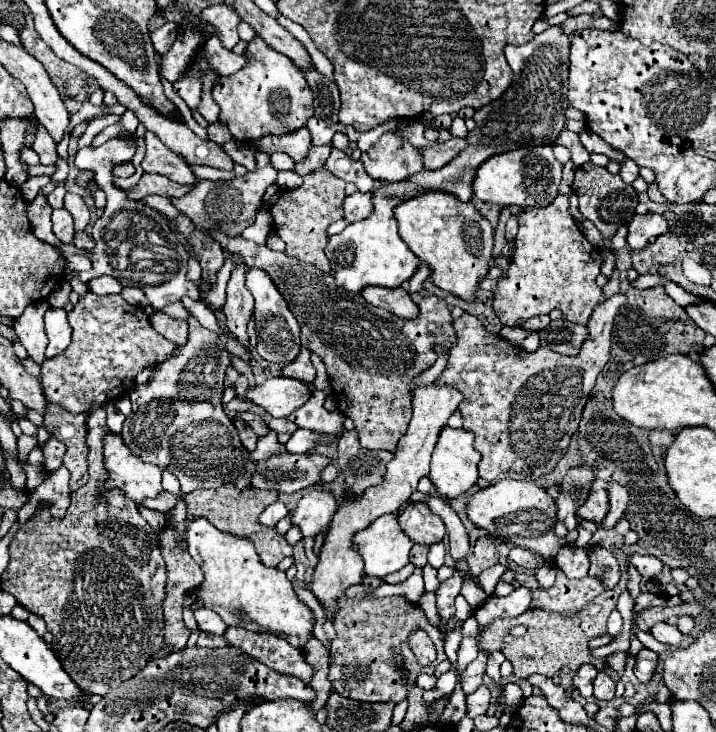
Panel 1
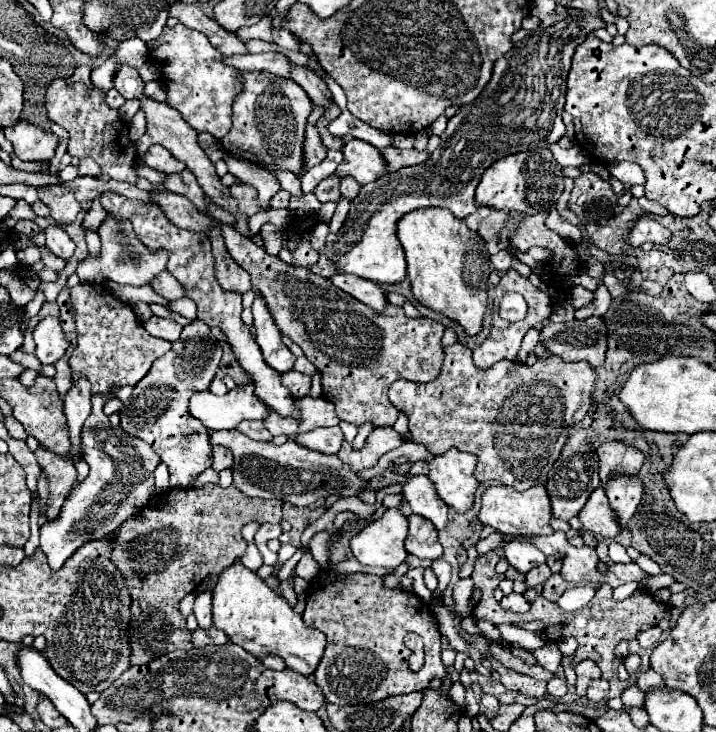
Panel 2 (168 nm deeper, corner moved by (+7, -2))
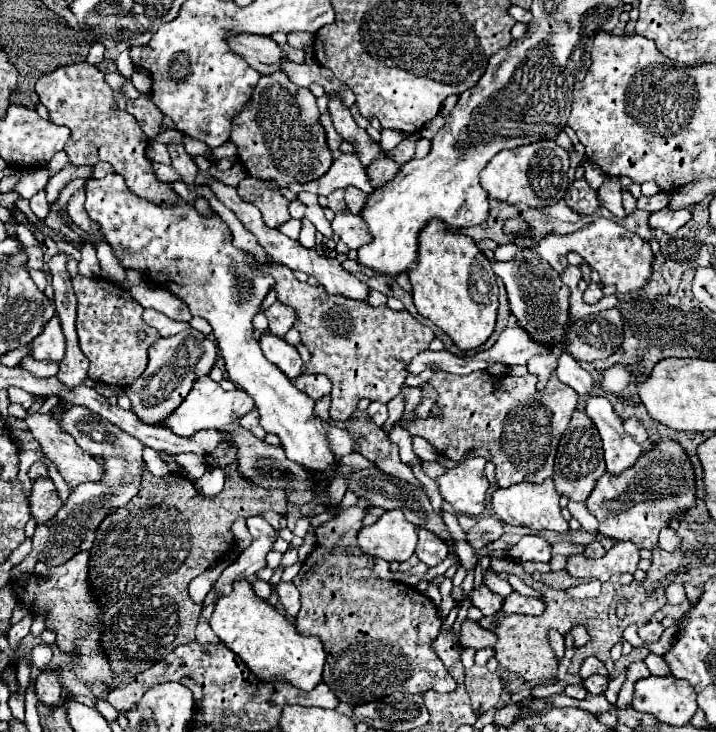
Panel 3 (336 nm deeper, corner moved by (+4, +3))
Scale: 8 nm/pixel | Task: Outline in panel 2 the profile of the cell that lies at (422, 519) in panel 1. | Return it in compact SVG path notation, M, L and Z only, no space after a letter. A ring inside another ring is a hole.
M410 515L408 521L410 521L410 531L406 537L406 551L418 559L428 559L428 561L442 557L442 545L438 541L436 527L420 515Z

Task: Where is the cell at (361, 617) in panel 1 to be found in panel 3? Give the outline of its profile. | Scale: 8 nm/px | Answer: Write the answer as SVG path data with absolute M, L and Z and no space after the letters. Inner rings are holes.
M359 500L317 528L319 546L313 548L293 578L301 592L297 632L303 636L315 634L323 640L327 654L323 682L341 702L351 706L375 702L393 692L451 692L457 684L431 650L431 642L441 628L435 604L413 586L379 580L369 570L343 560L367 558L357 548L357 532L363 526L361 518L367 506L371 504Z

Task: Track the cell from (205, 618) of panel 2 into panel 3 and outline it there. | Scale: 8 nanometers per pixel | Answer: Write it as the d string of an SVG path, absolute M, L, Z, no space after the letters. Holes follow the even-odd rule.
M255 538L253 544L243 552L239 554L239 558L229 564L221 576L217 578L217 582L213 584L213 592L217 594L217 598L225 596L225 594L231 594L231 586L235 580L243 580L243 578L249 578L249 576L255 576L261 568L267 566L265 562L265 556L267 552L273 548L273 540L271 538Z

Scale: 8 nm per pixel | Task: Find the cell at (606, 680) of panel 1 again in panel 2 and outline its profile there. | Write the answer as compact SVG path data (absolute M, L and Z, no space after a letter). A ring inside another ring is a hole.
M596 679L588 685L588 693L586 697L592 701L592 703L598 703L602 701L604 697L608 697L608 681L606 679Z

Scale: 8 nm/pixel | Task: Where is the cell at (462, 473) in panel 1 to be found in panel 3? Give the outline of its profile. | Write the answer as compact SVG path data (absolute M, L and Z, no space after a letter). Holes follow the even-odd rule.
M467 458L459 466L447 470L437 478L441 496L453 506L455 512L479 516L485 508L485 492L489 480L485 478L485 458Z

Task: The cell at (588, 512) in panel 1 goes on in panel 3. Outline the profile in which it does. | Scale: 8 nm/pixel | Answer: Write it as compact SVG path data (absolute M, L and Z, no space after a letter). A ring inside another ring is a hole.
M661 440L651 454L637 460L635 468L613 476L605 472L587 498L589 512L599 520L599 534L615 540L631 540L647 550L657 548L659 530L681 510L695 504L695 474L675 440Z

